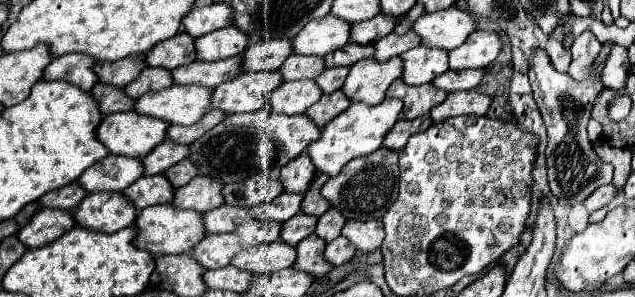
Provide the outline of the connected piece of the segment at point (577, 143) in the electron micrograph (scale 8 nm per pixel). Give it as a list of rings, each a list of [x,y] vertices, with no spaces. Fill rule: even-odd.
[[[536,50],[530,62],[530,84],[534,90],[534,100],[542,112],[544,124],[548,128],[548,182],[556,198],[566,198],[566,204],[582,204],[598,186],[610,184],[614,166],[600,160],[588,140],[586,126],[596,96],[602,90],[602,82],[590,76],[584,82],[576,82],[570,76],[556,72],[544,50]]]

